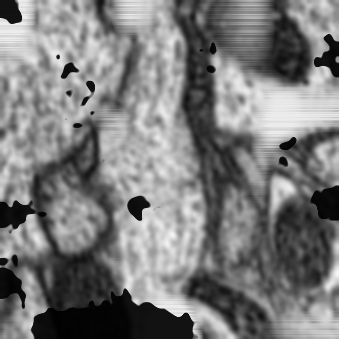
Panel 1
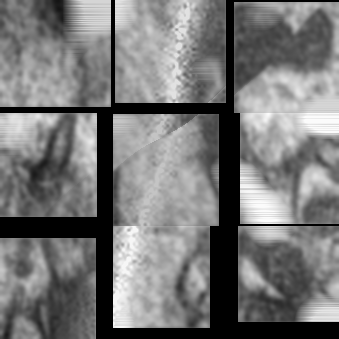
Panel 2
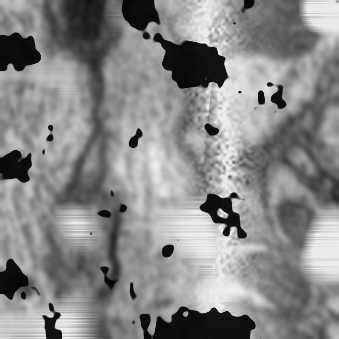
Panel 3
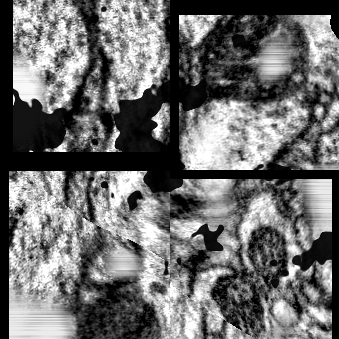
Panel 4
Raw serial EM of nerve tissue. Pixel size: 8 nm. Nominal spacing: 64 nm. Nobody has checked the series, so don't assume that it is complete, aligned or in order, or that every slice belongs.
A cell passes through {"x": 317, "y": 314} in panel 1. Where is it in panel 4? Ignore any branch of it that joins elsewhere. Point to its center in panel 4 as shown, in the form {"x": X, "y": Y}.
{"x": 285, "y": 314}

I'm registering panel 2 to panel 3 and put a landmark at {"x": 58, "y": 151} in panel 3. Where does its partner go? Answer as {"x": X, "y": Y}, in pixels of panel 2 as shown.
{"x": 32, "y": 126}

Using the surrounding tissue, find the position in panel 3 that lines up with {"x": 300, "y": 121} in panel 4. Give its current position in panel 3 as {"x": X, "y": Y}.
{"x": 306, "y": 91}

